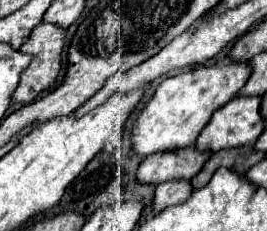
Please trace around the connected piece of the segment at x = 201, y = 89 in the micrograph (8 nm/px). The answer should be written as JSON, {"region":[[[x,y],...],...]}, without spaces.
{"region":[[[231,61],[227,65],[199,65],[185,73],[167,77],[139,115],[133,127],[133,149],[137,155],[151,155],[165,149],[187,147],[197,141],[201,129],[209,123],[213,111],[229,103],[251,75],[251,65]]]}

